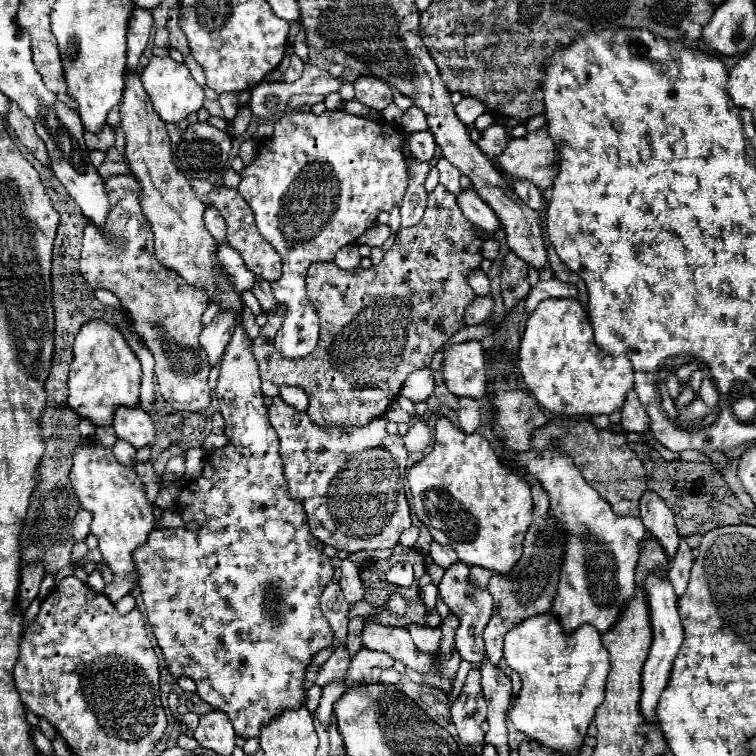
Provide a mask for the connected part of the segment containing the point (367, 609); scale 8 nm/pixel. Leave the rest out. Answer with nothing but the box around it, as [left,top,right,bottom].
[348,603,384,619]

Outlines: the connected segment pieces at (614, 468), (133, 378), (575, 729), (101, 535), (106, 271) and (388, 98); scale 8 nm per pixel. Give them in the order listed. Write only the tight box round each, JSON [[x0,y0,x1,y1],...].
[[530,417,646,516],[68,319,142,425],[504,613,610,753],[70,441,154,603],[80,175,210,411],[354,75,394,111]]

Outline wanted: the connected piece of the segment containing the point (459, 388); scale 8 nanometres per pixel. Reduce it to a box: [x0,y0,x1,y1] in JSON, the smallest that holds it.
[444,341,488,399]

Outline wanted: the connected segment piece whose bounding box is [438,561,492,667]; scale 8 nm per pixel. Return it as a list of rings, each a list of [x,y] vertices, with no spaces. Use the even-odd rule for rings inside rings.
[[[462,561],[452,563],[446,569],[446,573],[444,573],[438,589],[440,589],[440,597],[450,607],[450,611],[460,617],[460,627],[456,631],[456,647],[458,647],[460,657],[466,659],[466,661],[470,661],[470,663],[474,663],[478,667],[480,659],[484,659],[484,655],[486,655],[484,653],[482,631],[488,625],[488,619],[492,615],[492,597],[490,597],[490,593],[486,589],[474,589],[468,583],[468,571],[470,571],[470,567],[466,563],[462,563]]]

